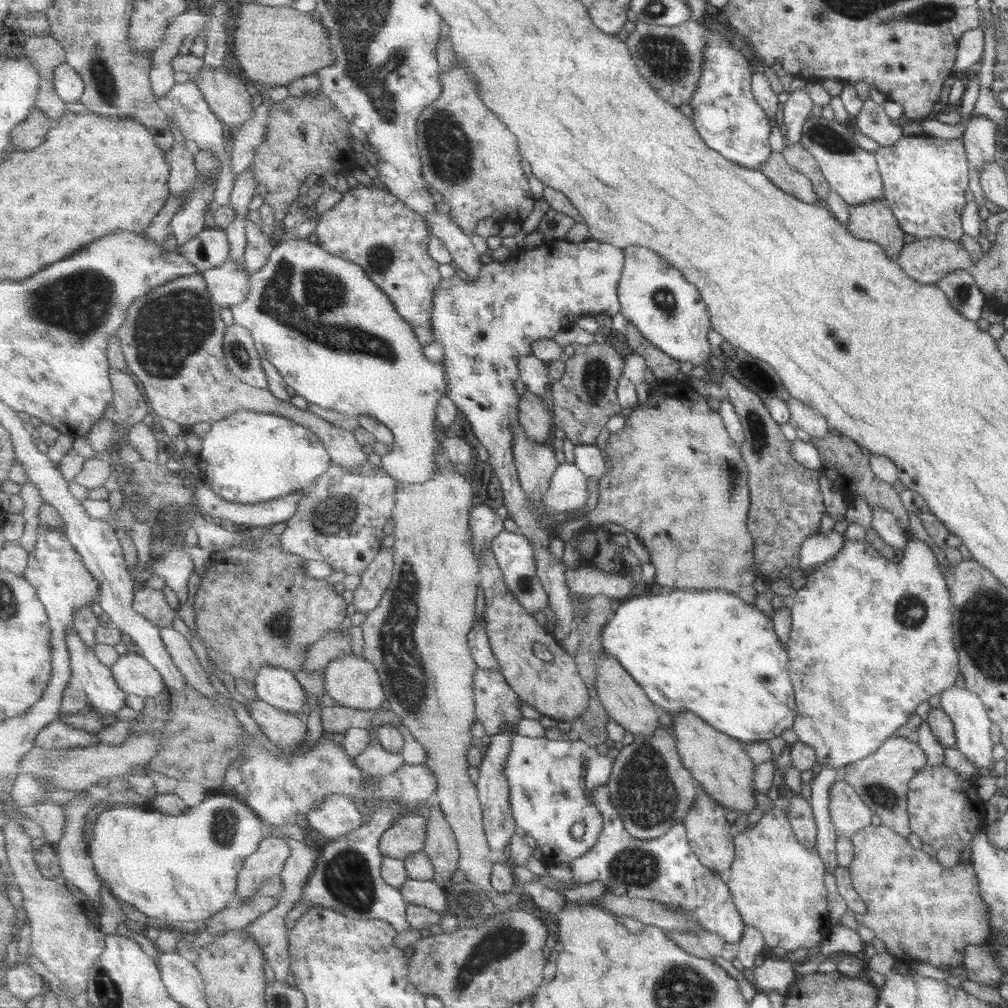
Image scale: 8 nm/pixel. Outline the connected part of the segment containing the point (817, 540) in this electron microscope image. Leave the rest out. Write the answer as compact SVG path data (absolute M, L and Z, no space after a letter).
M817 531L800 546L800 569L812 570L813 567L826 563L836 557L844 547L845 536L837 531Z

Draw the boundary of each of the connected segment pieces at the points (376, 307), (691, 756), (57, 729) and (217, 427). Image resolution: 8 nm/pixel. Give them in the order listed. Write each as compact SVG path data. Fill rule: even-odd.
M308 238L282 241L274 246L268 263L251 276L248 300L230 310L236 323L253 332L261 357L275 364L289 386L310 404L335 411L339 419L372 415L394 431L394 450L383 455L386 472L412 484L435 477L442 443L436 436L437 410L449 390L446 368L426 358L416 329L361 264L336 256Z
M683 712L682 714L672 714L675 718L675 732L678 738L677 745L682 755L684 764L692 771L695 779L699 783L699 787L708 792L718 804L730 808L735 816L741 814L749 814L752 808L756 809L754 798L754 764L750 760L749 753L745 751L745 745L736 740L734 737L728 736L726 733L720 732L714 728L708 721L702 720L696 712Z
M59 718L52 721L36 739L37 746L48 749L79 749L100 744L100 740L86 729L79 730Z
M241 410L225 420L212 423L211 430L203 439L203 449L197 456L203 476L226 500L247 505L267 503L292 495L293 492L304 491L314 486L334 462L329 448L326 448L325 441L317 432L279 414Z

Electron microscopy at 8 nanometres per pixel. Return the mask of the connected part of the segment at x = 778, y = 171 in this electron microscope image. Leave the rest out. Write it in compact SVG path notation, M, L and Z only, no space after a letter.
M770 152L770 157L762 164L760 171L786 194L791 194L808 204L821 203L814 192L810 179L787 163L780 152Z

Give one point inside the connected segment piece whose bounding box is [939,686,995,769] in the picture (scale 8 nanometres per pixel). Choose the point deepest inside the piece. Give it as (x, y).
(968, 715)

